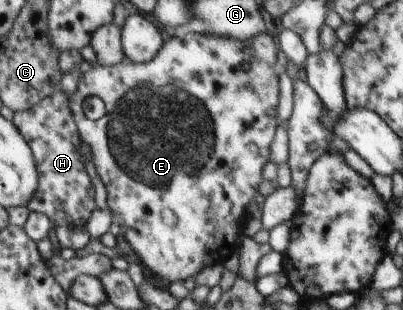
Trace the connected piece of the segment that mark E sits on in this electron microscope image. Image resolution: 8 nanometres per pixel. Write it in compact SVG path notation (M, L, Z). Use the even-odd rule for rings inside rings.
M266 31L246 41L213 33L187 33L183 37L169 36L151 62L136 63L126 58L117 66L100 66L81 74L77 90L70 95L72 111L80 128L80 135L91 148L93 163L105 186L107 205L112 212L114 222L125 231L126 240L142 260L141 264L149 268L155 279L161 278L168 285L179 280L184 281L197 276L203 268L211 264L220 262L225 264L229 257L239 254L238 241L241 236L247 236L243 228L249 220L247 206L249 202L255 200L259 192L259 184L263 182L263 168L271 158L271 144L276 140L276 132L280 128L277 116L280 101L280 68L277 64L279 50L279 45L275 44L273 36L267 34ZM89 96L97 96L105 104L106 113L100 119L89 120L81 107Z

